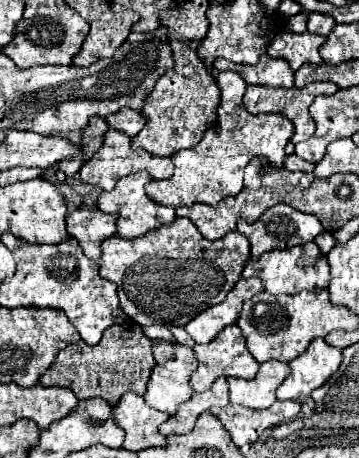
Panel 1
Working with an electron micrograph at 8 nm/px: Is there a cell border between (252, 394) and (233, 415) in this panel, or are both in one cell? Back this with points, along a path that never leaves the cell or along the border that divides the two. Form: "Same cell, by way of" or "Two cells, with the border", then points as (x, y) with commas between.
Two cells, with the border (230, 403), (234, 405), (246, 406), (247, 408), (252, 408), (255, 410), (264, 410), (270, 408), (276, 402), (276, 399)

